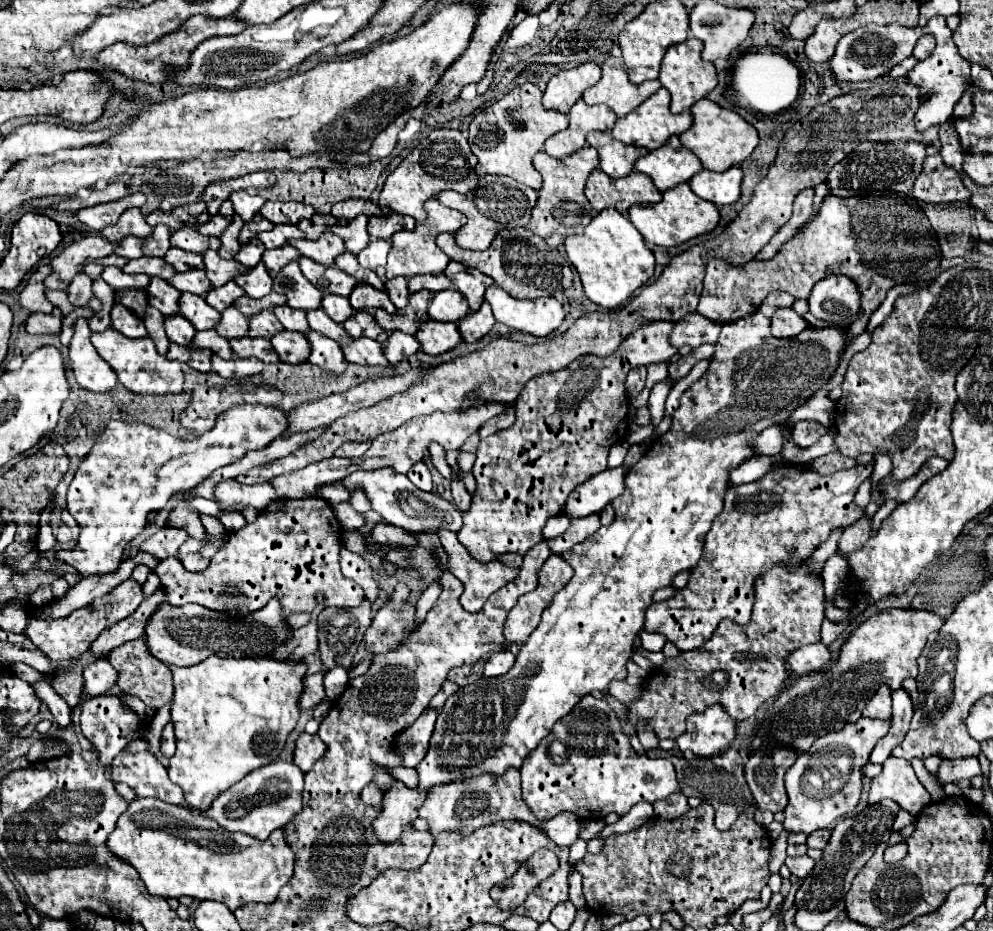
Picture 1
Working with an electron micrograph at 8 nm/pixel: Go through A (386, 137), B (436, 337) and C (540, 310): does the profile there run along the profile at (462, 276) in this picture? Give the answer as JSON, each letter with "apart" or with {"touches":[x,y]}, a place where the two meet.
{"A":"apart","B":"apart","C":{"touches":[486,290]}}

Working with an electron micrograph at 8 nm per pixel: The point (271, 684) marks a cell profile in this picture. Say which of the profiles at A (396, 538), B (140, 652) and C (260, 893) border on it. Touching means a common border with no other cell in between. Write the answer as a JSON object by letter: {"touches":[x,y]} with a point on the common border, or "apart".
{"A":"apart","B":{"touches":[172,681]},"C":{"touches":[195,809]}}

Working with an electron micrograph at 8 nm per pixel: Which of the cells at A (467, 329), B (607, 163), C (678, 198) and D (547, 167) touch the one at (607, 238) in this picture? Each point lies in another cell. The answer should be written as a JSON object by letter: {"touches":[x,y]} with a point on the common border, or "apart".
{"A":"apart","B":"apart","C":{"touches":[638,231]},"D":{"touches":[584,228]}}

